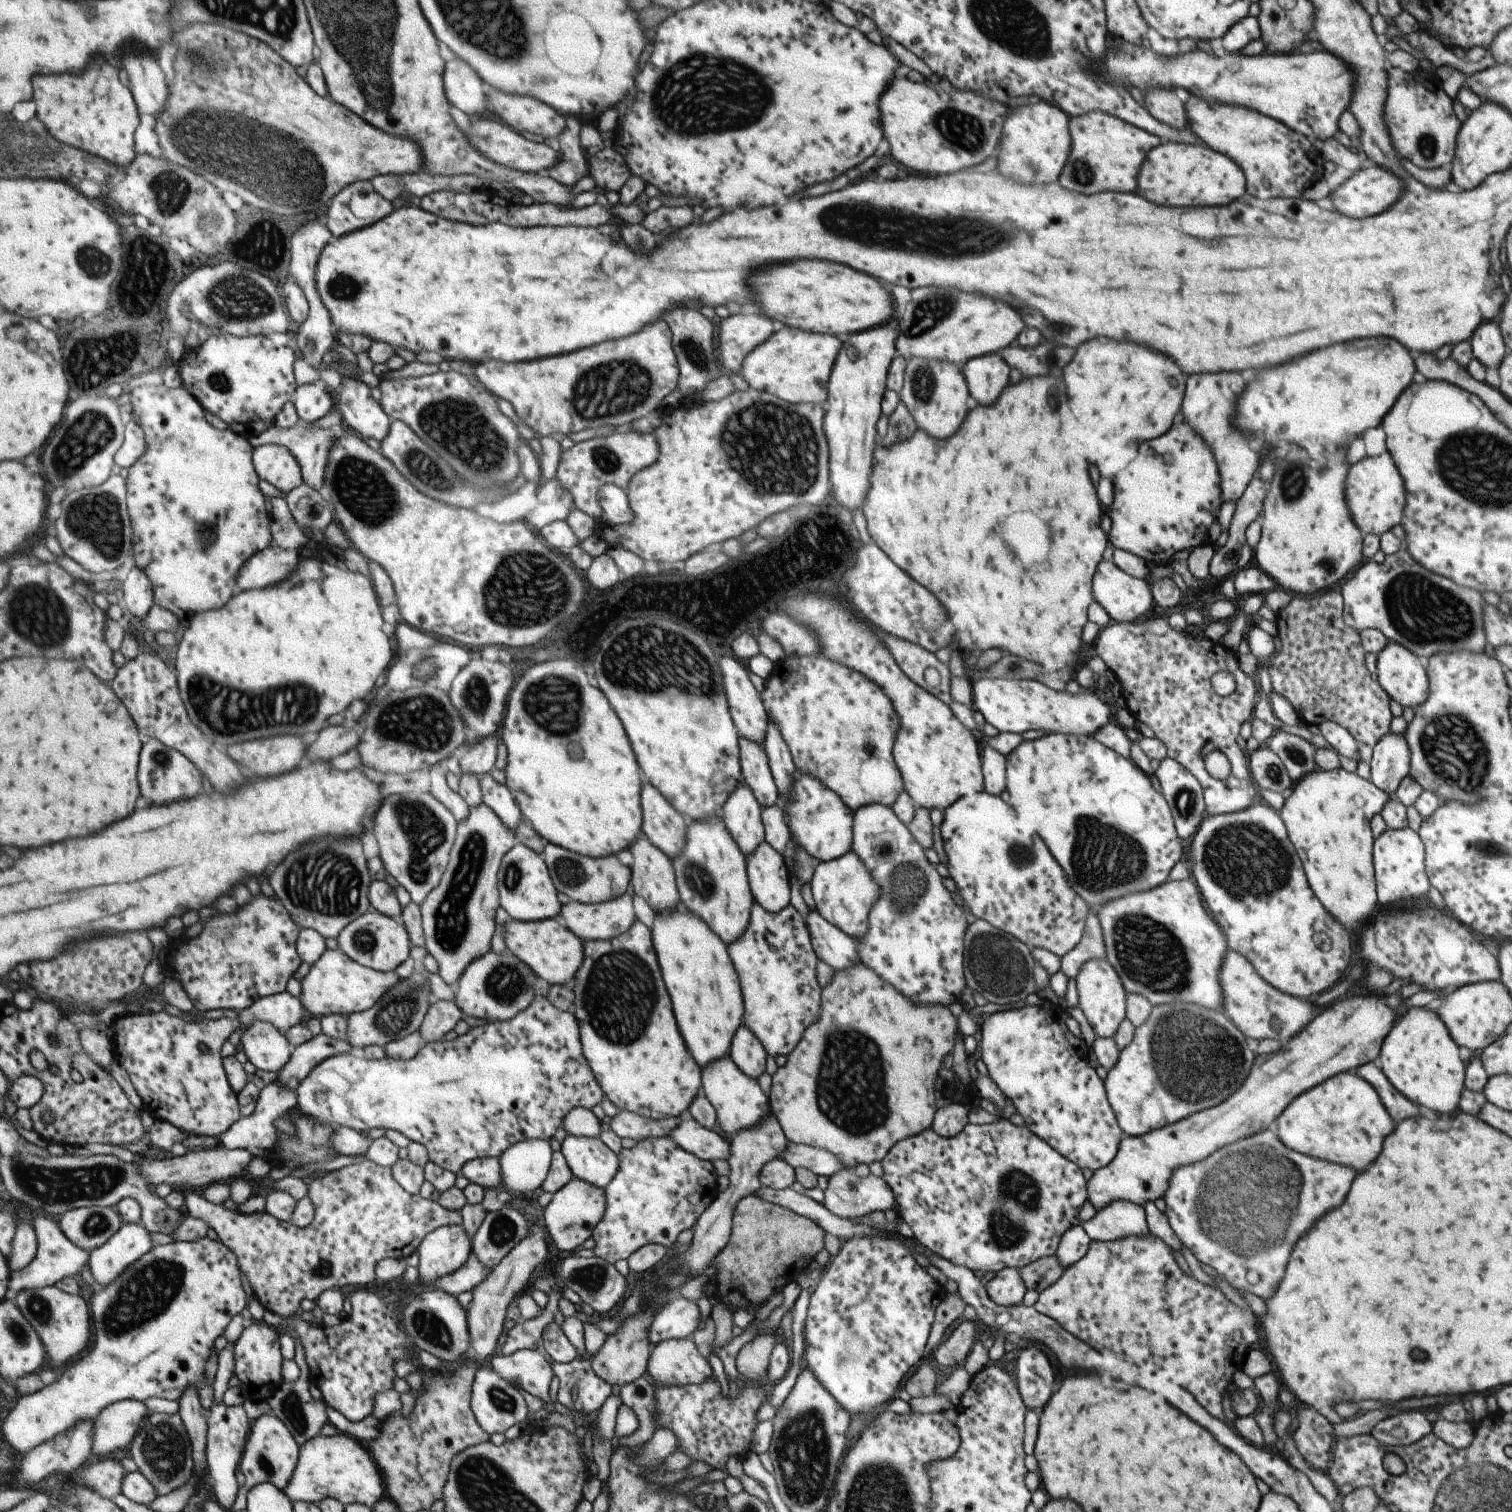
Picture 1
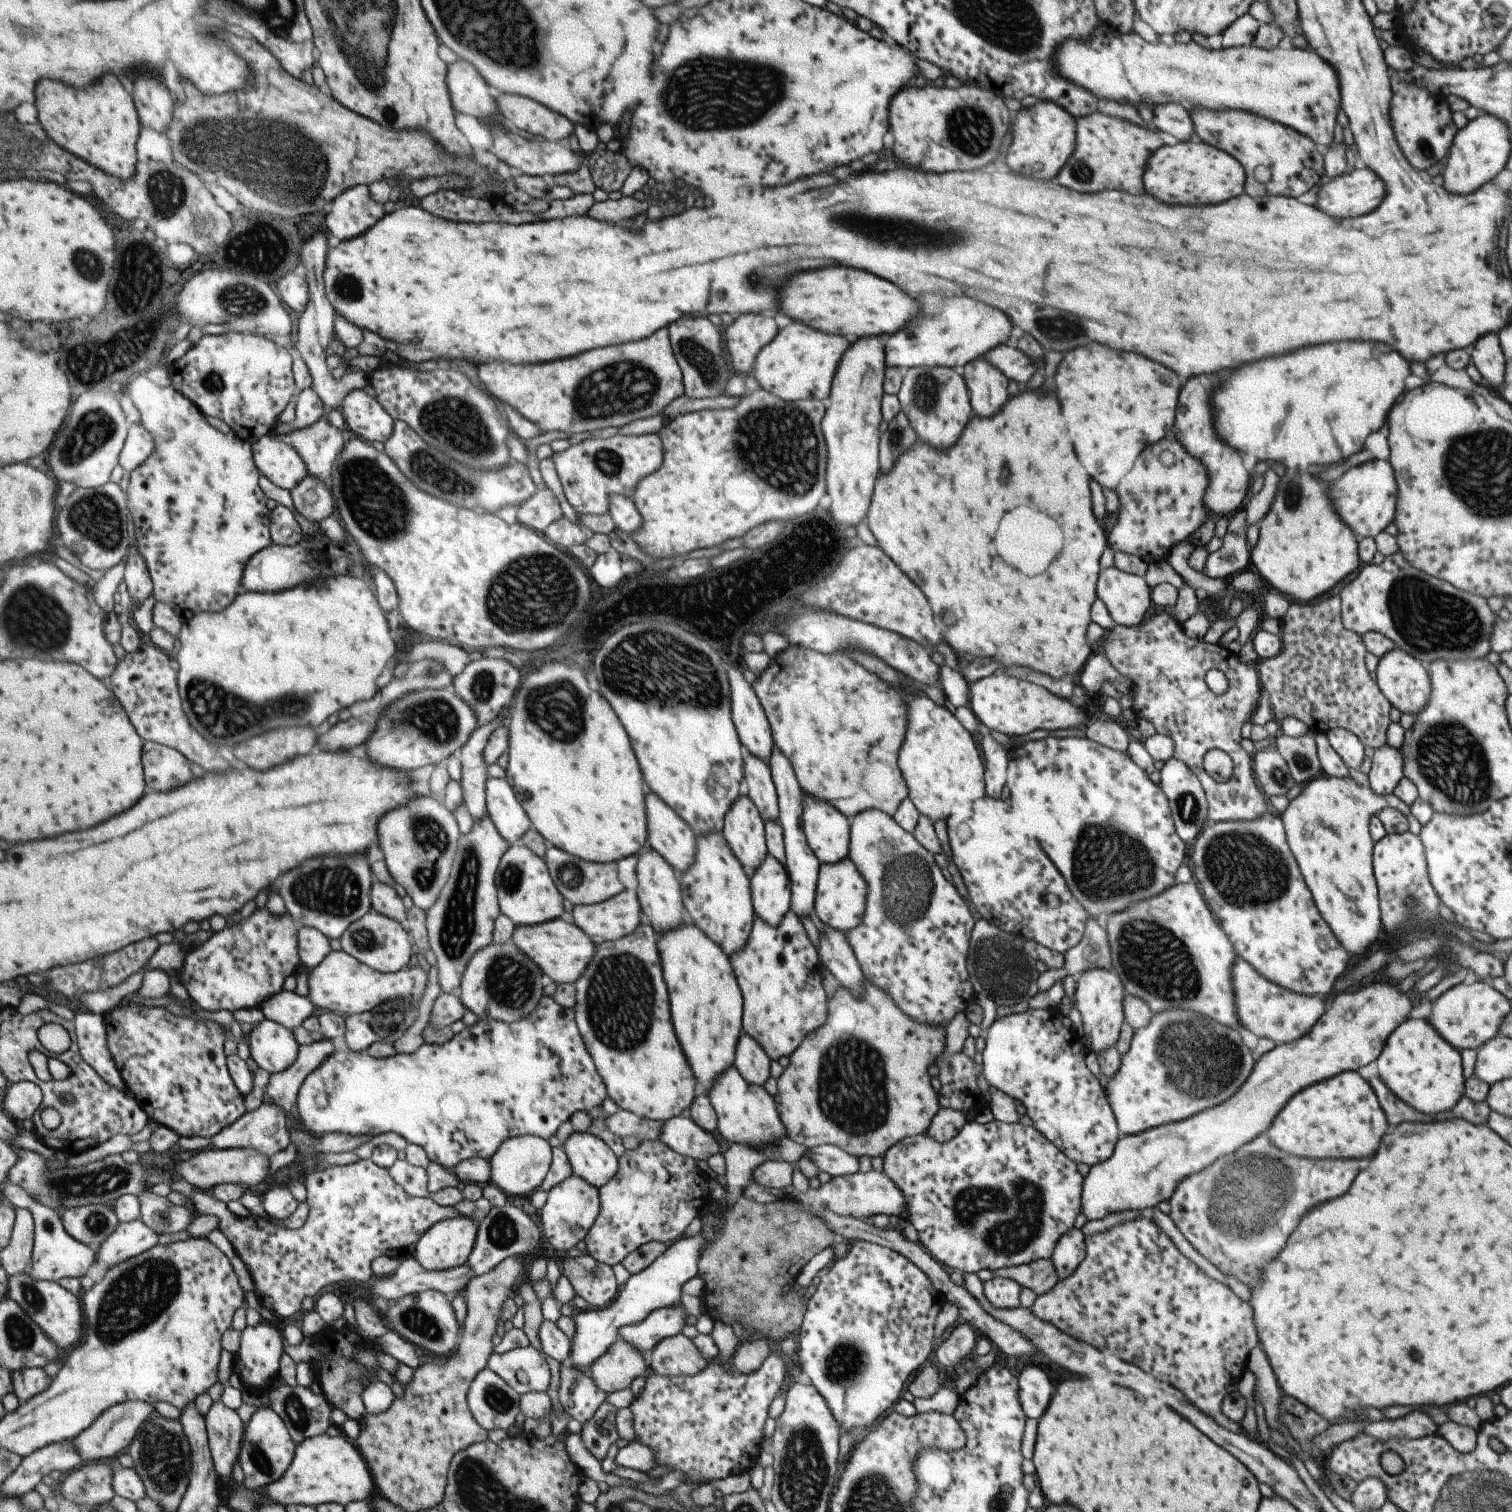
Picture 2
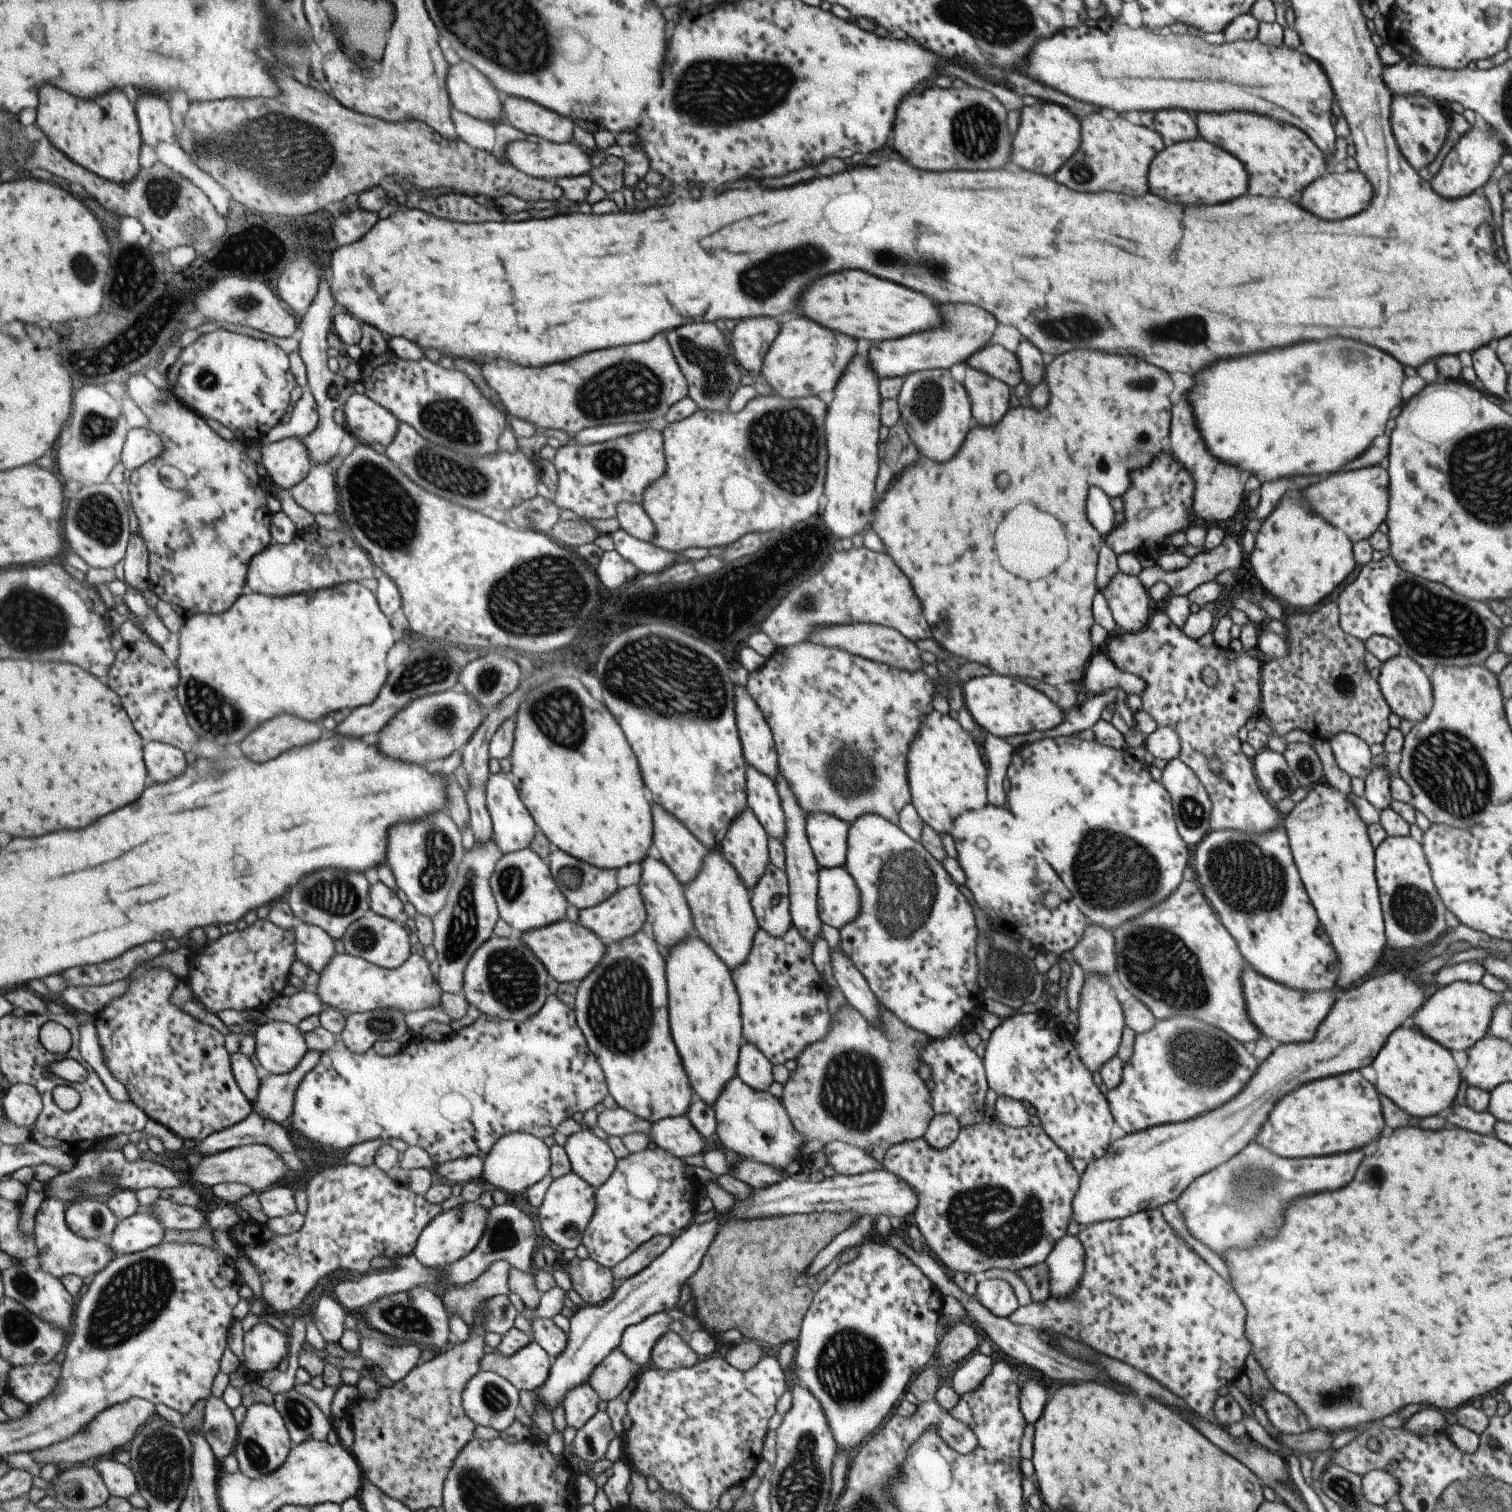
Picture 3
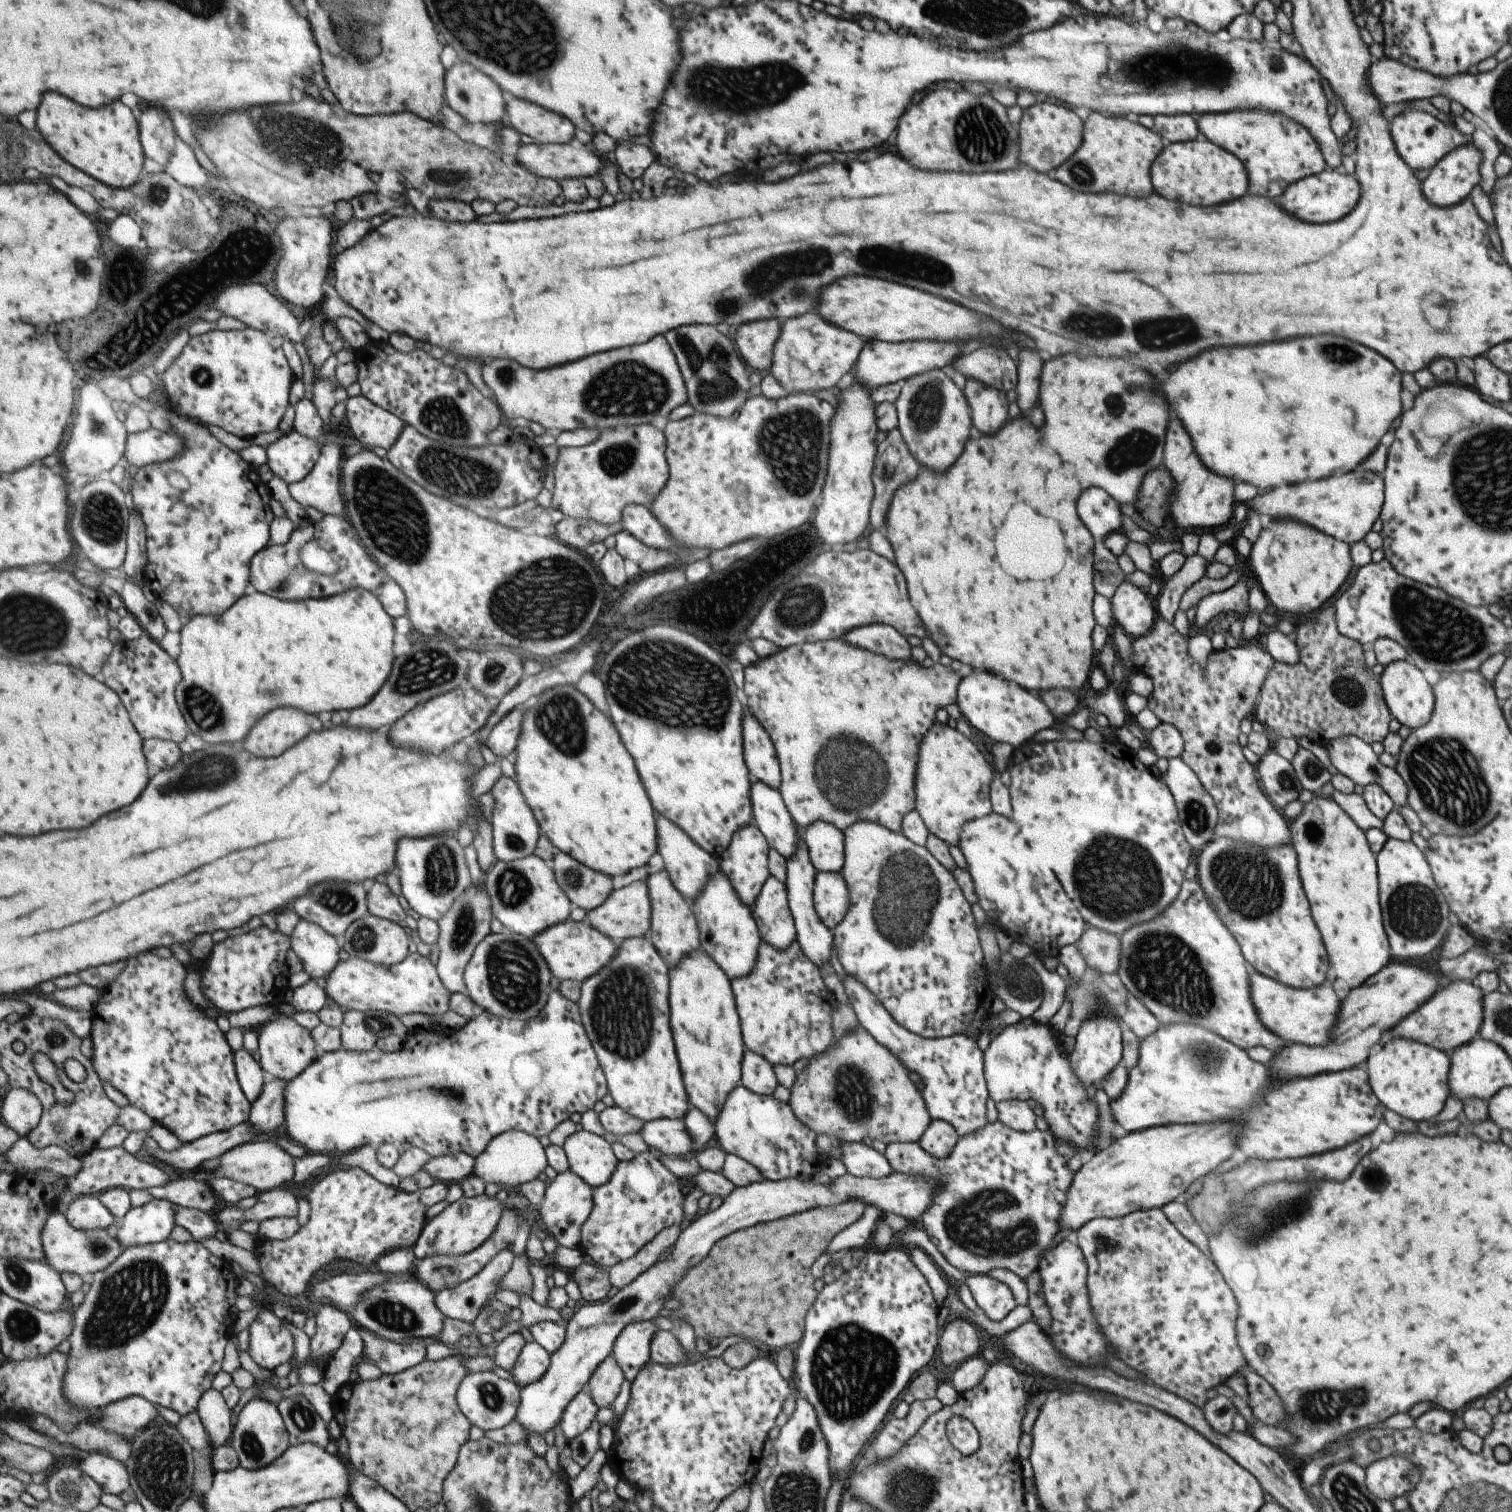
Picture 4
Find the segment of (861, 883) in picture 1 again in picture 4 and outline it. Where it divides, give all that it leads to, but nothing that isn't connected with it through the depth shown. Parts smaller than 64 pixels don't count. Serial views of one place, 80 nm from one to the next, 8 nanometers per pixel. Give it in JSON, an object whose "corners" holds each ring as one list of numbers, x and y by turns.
{"corners":[[816,871,812,901,820,921,833,930,843,920,849,906,848,890,841,873]]}

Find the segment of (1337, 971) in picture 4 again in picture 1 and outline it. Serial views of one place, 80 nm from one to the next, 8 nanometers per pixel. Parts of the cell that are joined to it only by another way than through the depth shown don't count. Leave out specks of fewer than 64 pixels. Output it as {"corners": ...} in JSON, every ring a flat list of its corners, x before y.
{"corners":[[1341,767,1330,771,1317,769,1316,772,1310,772,1293,783,1291,794,1287,796,1278,813,1289,840,1303,864,1303,872,1307,876,1313,894,1319,898,1325,910,1331,912,1335,920,1339,920,1348,932,1349,928,1353,930,1359,928,1360,931,1368,925,1379,908,1372,867,1372,842,1375,842,1375,837,1371,832,1369,819,1377,814,1388,800,1388,793,1377,790,1371,781,1362,779,1356,773,1350,773]]}

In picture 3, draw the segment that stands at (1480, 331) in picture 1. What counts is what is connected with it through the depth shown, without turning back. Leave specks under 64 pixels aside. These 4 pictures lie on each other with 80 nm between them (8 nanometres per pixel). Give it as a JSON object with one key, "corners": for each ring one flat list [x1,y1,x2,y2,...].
{"corners":[[1481,346,1471,352,1472,369,1482,384,1482,392,1501,398,1506,394,1507,370,1499,362,1491,346]]}

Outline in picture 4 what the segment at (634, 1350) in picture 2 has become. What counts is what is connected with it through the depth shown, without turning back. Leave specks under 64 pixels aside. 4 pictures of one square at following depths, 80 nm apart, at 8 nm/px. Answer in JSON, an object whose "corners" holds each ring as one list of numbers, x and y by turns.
{"corners":[[610,1355,593,1373,587,1389,598,1407,609,1407,619,1396,625,1379,626,1374,619,1361]]}

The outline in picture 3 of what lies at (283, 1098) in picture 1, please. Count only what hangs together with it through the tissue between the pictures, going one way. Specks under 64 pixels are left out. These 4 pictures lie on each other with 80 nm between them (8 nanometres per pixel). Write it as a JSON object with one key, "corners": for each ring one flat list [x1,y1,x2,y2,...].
{"corners":[[257,1111,251,1113,245,1120,213,1133,201,1142,194,1152,201,1157,249,1145,268,1146,279,1154,294,1153,295,1150,295,1144,285,1126,260,1115]]}

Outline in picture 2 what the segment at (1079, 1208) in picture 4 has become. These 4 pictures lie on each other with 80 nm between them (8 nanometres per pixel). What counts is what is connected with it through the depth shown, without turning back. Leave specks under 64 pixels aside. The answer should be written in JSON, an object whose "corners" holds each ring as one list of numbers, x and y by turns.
{"corners":[[1381,981,1372,983,1353,992,1341,992,1335,1000,1329,1002,1325,1014,1311,1026,1311,1030,1289,1044,1275,1045,1271,1050,1262,1054,1254,1062,1253,1068,1245,1082,1221,1104,1202,1110,1186,1119,1159,1125,1134,1135,1125,1135,1117,1139,1112,1156,1102,1163,1090,1166,1087,1176,1082,1180,1080,1194,1080,1212,1087,1221,1102,1219,1106,1214,1121,1213,1124,1210,1145,1212,1156,1207,1161,1201,1166,1201,1174,1191,1175,1185,1188,1174,1200,1171,1211,1164,1215,1158,1235,1152,1242,1144,1253,1140,1265,1132,1281,1107,1295,1092,1327,1080,1345,1070,1357,1070,1379,1056,1386,1038,1407,1017,1409,1010,1416,1003,1416,994,1411,990,1405,994,1397,991,1398,982]]}

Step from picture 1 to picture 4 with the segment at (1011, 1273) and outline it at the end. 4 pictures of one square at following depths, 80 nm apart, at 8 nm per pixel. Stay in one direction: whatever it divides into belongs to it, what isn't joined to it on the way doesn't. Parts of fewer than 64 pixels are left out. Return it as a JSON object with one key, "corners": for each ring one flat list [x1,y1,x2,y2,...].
{"corners":[[971,1275,964,1283,968,1286,976,1306,992,1321,1005,1318,1016,1306,1009,1288,1003,1282,987,1275]]}

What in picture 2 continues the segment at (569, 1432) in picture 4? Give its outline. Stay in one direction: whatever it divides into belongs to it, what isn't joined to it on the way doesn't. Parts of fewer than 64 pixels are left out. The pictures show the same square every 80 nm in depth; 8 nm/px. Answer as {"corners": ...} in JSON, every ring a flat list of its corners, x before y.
{"corners":[[570,1361,560,1365,559,1381,559,1400,563,1409,583,1425,595,1416,609,1396,609,1393,595,1382,591,1370,587,1372,576,1369]]}

